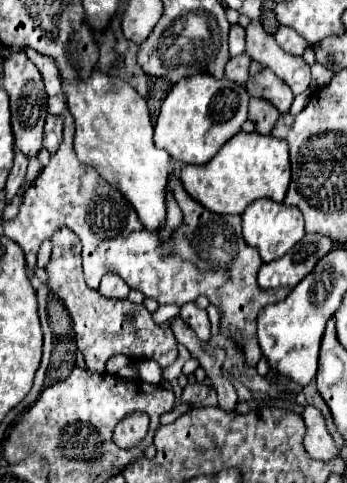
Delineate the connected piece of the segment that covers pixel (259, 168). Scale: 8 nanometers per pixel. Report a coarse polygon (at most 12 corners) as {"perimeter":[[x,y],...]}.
{"perimeter":[[239,132],[205,166],[183,166],[191,198],[243,214],[283,202],[291,178],[281,138]]}

